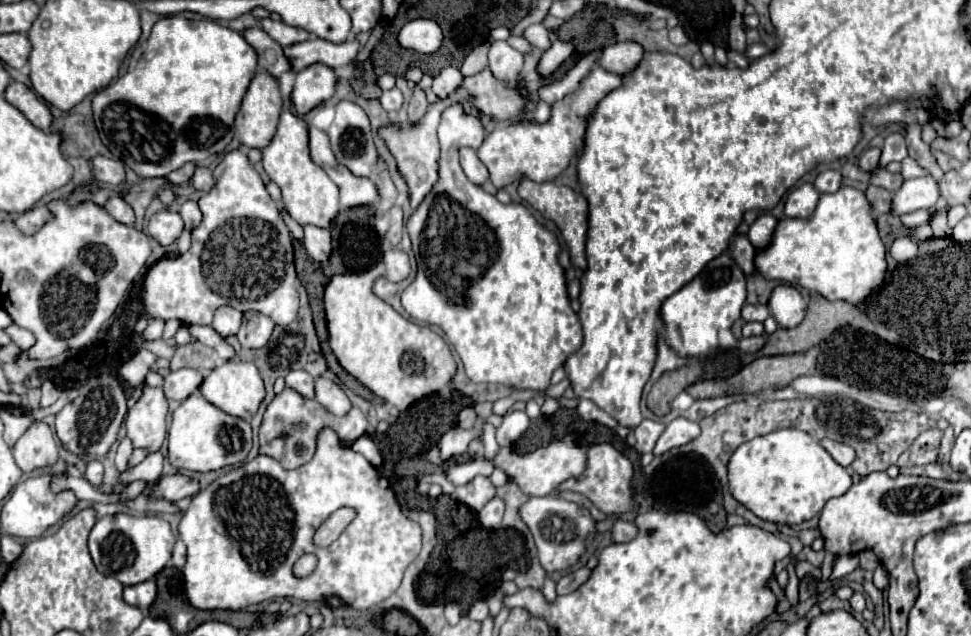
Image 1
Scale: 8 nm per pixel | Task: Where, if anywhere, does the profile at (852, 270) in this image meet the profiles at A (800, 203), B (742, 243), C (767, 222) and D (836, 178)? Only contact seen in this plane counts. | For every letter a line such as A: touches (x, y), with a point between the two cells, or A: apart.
A: touches (811, 212)
B: touches (754, 261)
C: touches (770, 239)
D: touches (831, 192)

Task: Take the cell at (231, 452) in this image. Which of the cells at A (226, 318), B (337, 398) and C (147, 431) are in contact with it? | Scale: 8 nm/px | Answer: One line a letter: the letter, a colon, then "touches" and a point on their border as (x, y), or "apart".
A: apart
B: apart
C: touches (168, 424)

